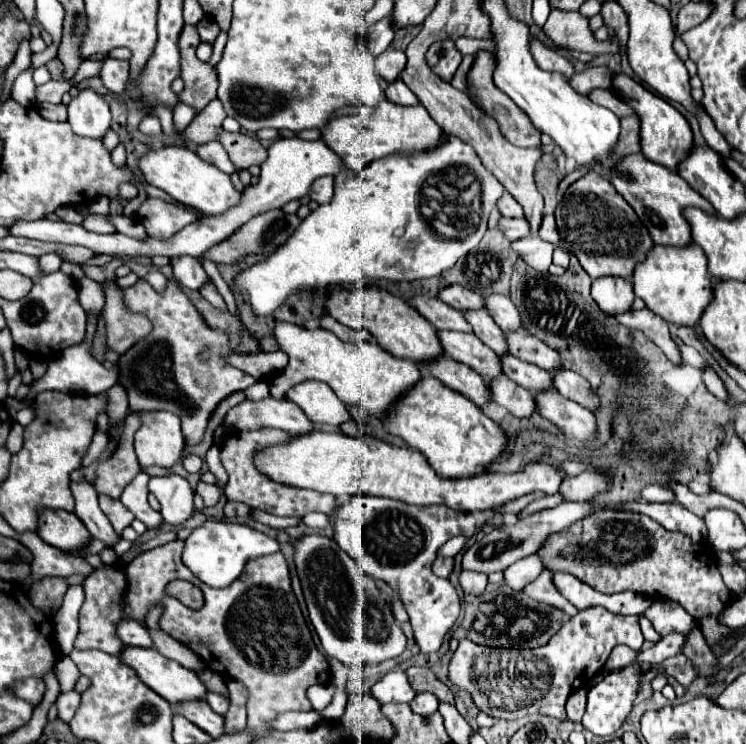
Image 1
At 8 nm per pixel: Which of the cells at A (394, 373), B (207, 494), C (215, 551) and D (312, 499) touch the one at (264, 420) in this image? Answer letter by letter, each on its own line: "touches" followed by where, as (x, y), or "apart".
A: touches (277, 397)
B: apart
C: apart
D: touches (261, 429)

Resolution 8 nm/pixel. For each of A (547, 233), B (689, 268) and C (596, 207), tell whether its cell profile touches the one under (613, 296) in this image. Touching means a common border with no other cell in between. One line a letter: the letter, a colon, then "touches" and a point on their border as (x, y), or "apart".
A: apart
B: touches (633, 287)
C: touches (612, 275)

